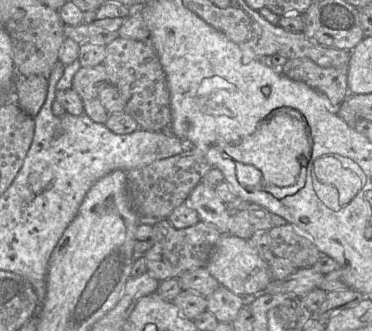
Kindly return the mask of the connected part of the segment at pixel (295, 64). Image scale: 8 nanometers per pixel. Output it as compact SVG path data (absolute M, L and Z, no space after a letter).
M293 58L281 68L281 72L324 94L334 108L339 107L349 93L348 66L321 67L308 58Z

